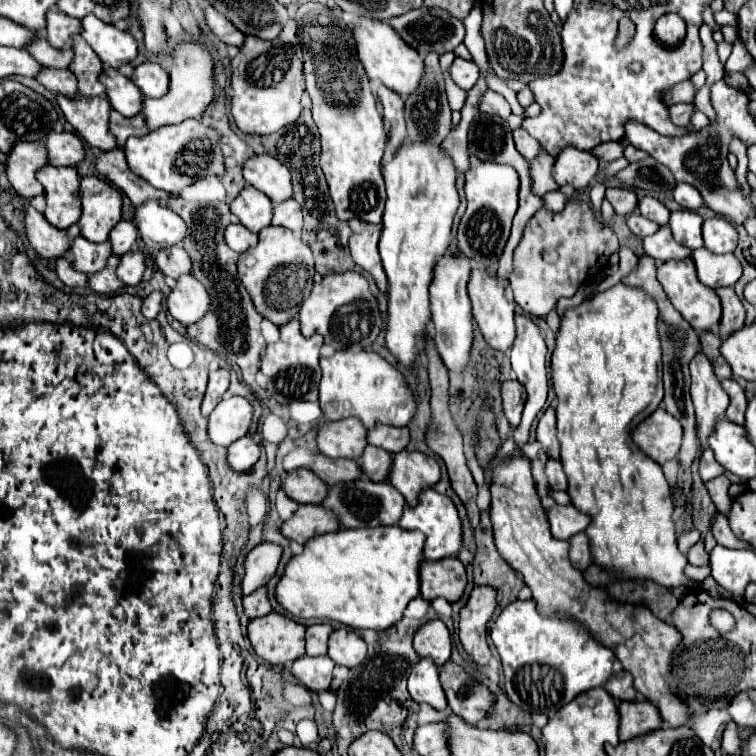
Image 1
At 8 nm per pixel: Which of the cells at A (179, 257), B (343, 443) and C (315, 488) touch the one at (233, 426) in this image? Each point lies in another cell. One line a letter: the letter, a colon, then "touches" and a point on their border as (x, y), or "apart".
A: apart
B: apart
C: apart

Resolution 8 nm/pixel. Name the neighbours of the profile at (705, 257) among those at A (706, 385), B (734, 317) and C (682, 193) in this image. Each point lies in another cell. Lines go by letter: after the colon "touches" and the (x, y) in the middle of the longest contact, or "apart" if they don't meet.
A: apart
B: touches (724, 286)
C: apart

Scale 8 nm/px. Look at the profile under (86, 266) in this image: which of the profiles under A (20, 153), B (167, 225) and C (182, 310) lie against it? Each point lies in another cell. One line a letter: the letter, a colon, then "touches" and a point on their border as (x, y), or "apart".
A: apart
B: apart
C: apart

